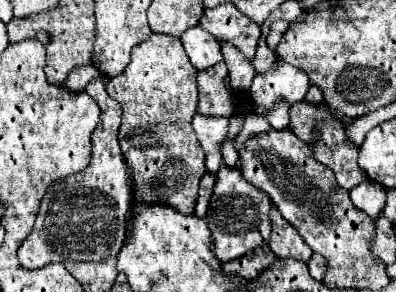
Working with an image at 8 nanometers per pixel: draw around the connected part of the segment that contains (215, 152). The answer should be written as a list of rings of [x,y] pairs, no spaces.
[[[194,116],[192,128],[206,152],[206,170],[216,174],[218,168],[224,164],[222,160],[222,144],[226,140],[226,126],[220,126],[220,118],[208,116]]]

